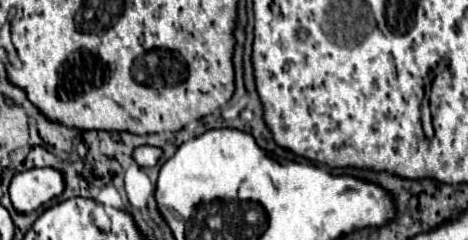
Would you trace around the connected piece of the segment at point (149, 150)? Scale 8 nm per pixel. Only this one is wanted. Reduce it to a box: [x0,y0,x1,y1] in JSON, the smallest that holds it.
[133,146,163,166]

